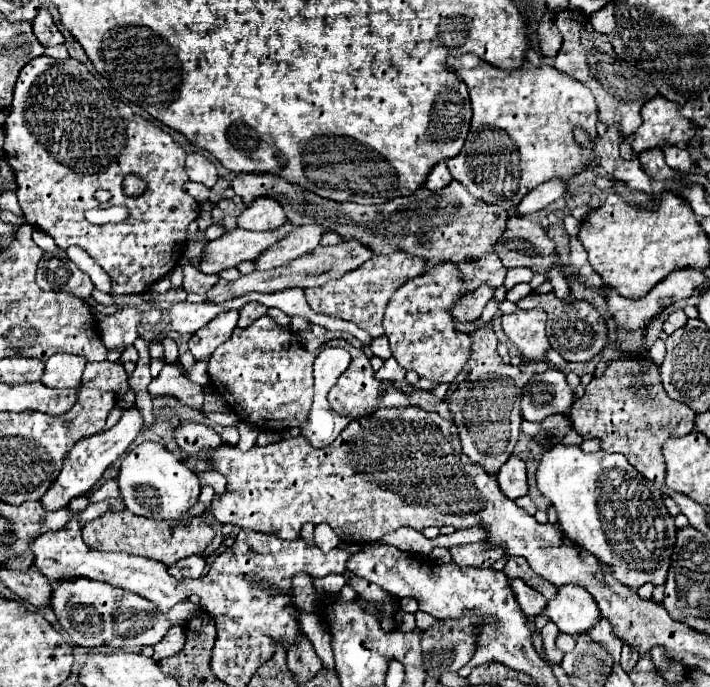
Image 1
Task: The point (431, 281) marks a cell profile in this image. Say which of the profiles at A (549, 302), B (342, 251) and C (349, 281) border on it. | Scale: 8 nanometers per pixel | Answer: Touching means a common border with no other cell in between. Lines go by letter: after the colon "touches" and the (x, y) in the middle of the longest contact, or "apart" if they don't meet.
A: apart
B: apart
C: touches (389, 300)

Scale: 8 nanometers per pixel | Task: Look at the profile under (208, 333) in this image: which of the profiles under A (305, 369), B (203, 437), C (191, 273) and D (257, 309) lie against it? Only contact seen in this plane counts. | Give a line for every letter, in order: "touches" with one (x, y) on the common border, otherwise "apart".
A: touches (223, 343)
B: apart
C: apart
D: touches (237, 318)

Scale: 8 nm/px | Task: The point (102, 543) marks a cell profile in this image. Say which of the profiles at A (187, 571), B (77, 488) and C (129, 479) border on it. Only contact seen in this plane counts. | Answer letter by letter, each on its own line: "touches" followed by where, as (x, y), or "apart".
A: touches (183, 556)
B: apart
C: touches (155, 518)

